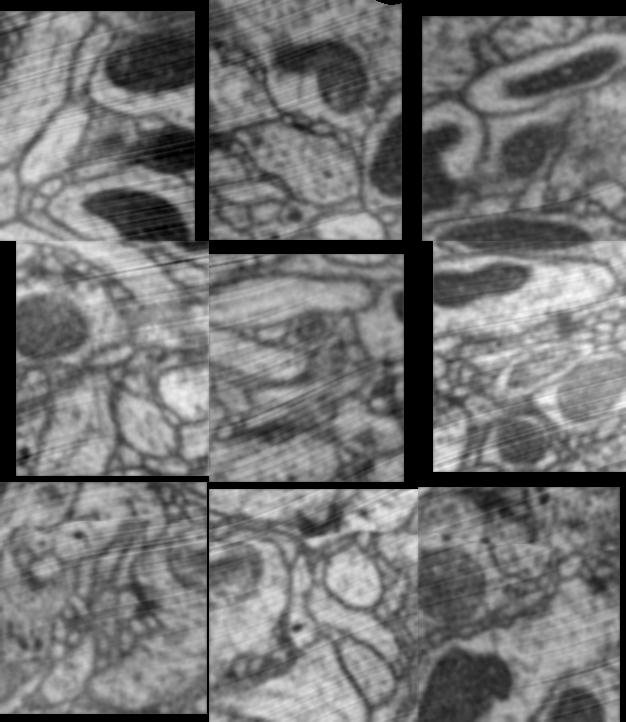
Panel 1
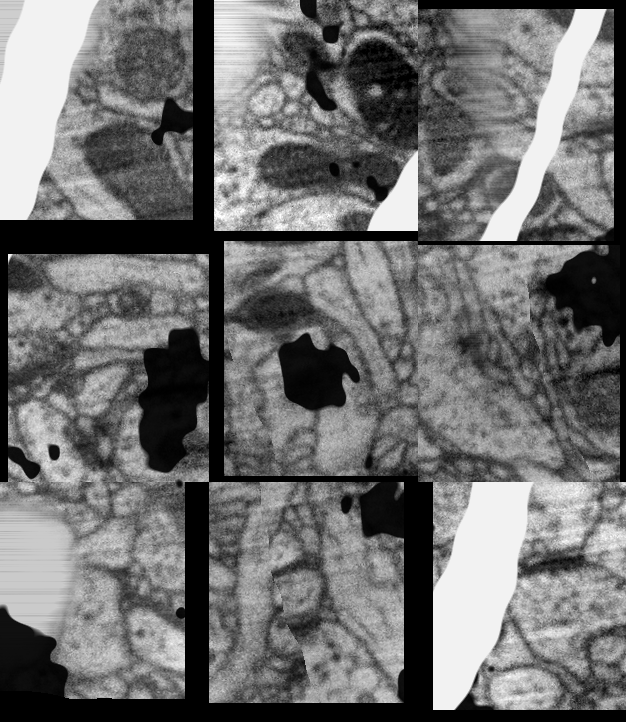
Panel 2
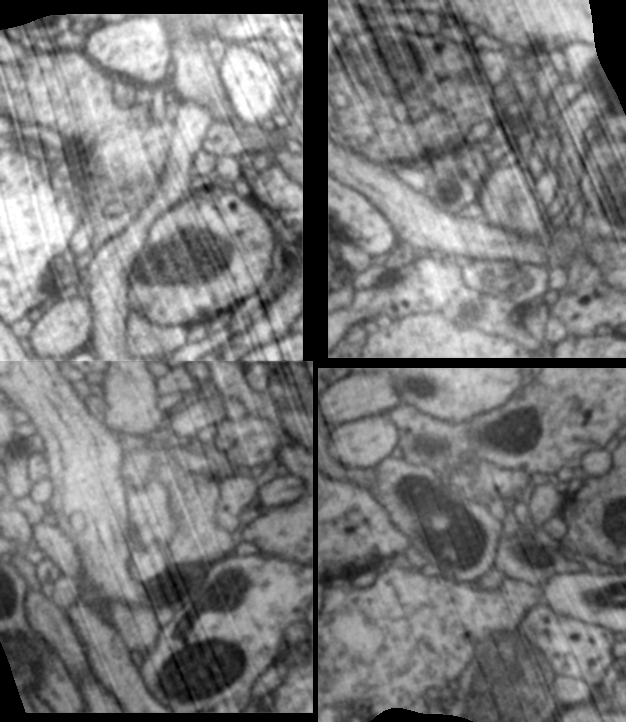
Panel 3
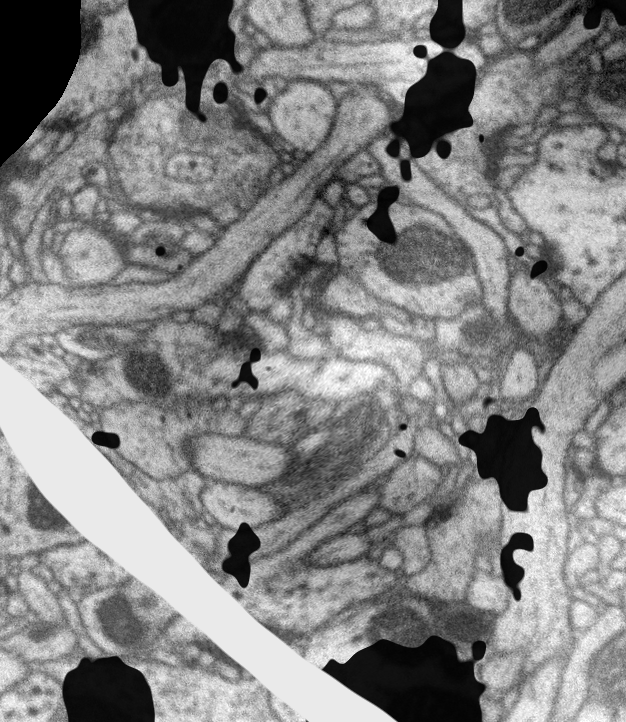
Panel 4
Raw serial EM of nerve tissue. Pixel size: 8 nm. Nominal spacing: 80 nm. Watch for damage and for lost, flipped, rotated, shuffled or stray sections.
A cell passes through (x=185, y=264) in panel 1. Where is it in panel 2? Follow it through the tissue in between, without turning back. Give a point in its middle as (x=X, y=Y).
(x=218, y=490)

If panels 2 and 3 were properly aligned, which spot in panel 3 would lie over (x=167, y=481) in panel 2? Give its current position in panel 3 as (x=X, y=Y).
(x=206, y=221)

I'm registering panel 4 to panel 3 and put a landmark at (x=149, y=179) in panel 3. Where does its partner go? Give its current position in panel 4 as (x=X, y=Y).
(x=440, y=183)

